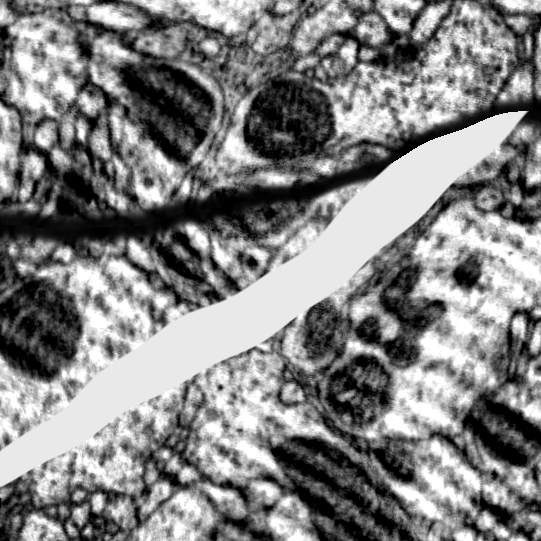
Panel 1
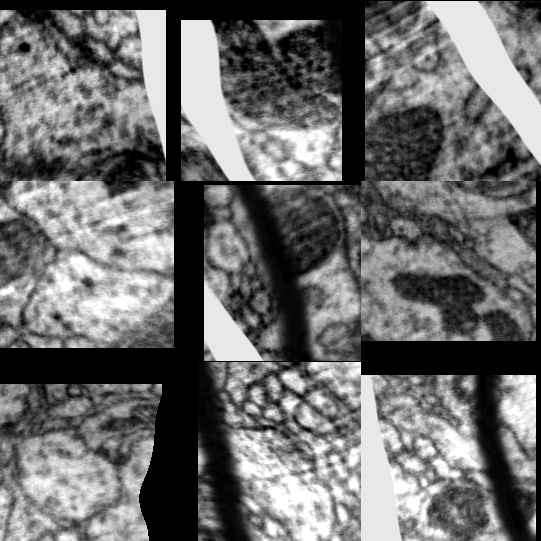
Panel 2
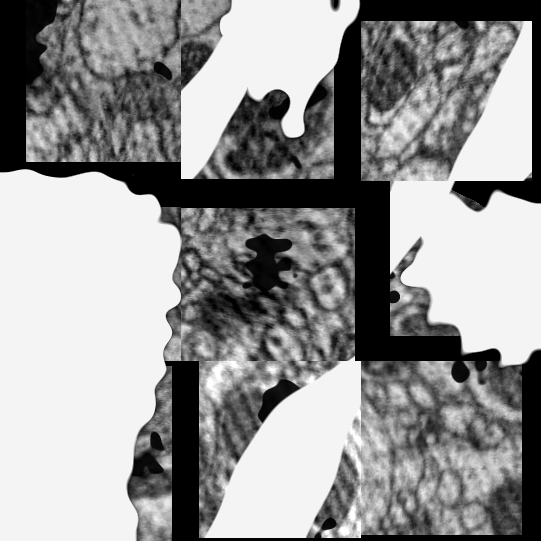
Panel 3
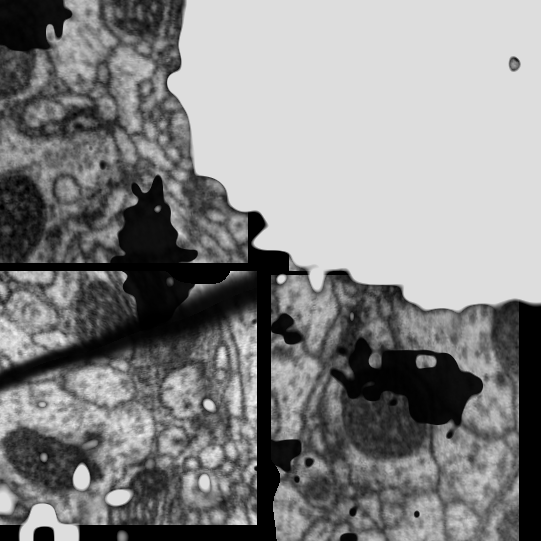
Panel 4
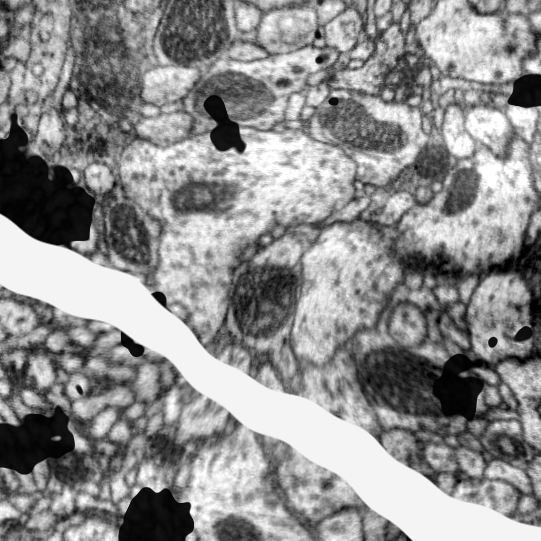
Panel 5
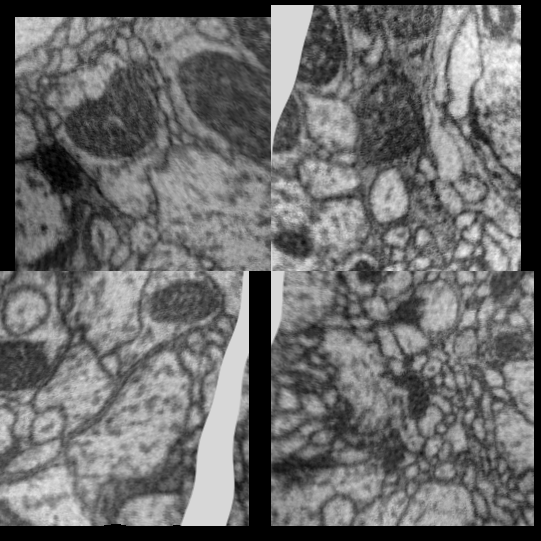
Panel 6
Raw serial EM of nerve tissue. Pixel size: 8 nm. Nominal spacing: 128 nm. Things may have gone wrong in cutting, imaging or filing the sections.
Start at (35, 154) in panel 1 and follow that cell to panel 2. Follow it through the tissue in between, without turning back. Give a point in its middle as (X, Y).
(323, 404)

